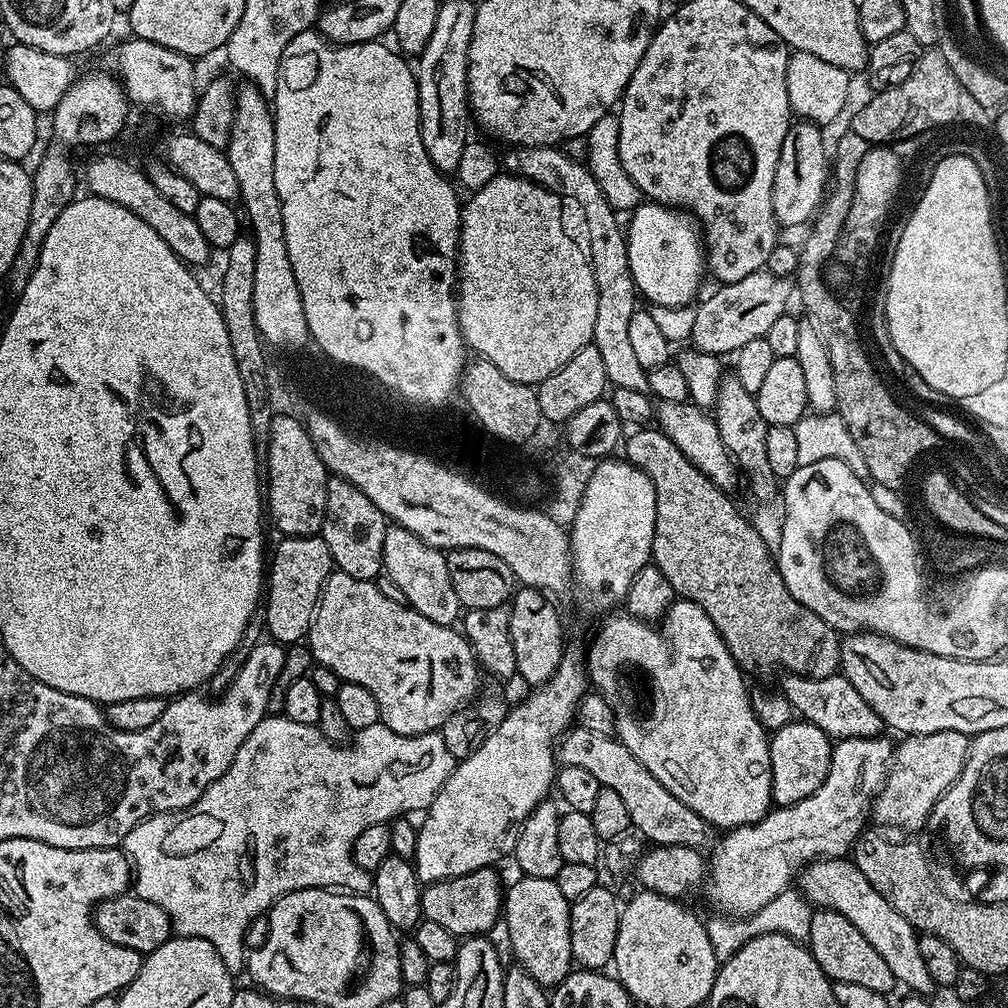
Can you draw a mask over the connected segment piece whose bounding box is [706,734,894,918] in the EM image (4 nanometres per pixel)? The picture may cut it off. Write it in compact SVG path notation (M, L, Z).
M881 734L874 738L846 738L835 741L830 770L822 786L818 786L818 790L810 794L810 798L802 798L802 802L788 808L773 807L758 823L733 828L723 835L725 837L720 845L719 842L715 845L716 853L710 856L710 863L706 868L708 900L716 907L717 913L737 918L752 916L762 910L766 902L771 902L778 898L778 894L793 887L801 871L815 860L844 858L851 853L856 841L865 831L864 819L869 819L872 801L875 800L876 793L882 790L888 777L888 765L892 763L894 744L886 737L887 735Z

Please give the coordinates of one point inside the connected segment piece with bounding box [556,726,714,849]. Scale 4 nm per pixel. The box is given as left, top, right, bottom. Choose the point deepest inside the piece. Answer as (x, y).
(660, 817)

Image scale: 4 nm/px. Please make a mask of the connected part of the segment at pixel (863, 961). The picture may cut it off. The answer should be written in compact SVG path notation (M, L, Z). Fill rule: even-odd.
M822 908L813 911L806 947L833 982L855 982L857 986L867 986L870 990L885 994L891 993L891 988L897 987L894 974L890 966L886 966L882 954L878 954L878 950L874 950L874 946L866 942L866 937L858 931L854 922L842 918L842 914L834 910Z

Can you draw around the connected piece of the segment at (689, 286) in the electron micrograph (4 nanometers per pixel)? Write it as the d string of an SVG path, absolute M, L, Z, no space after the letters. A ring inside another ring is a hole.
M641 202L627 217L626 235L628 237L628 261L630 274L636 283L636 291L656 306L682 308L697 299L696 291L706 277L706 249L698 221L691 212L679 208L669 208L666 204Z

